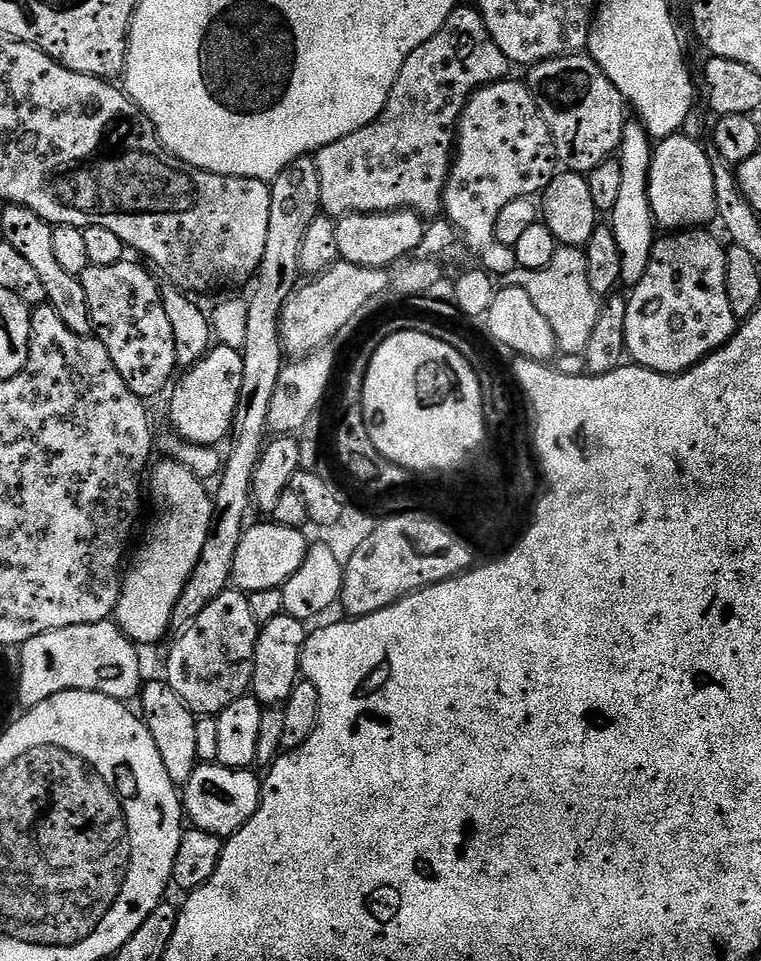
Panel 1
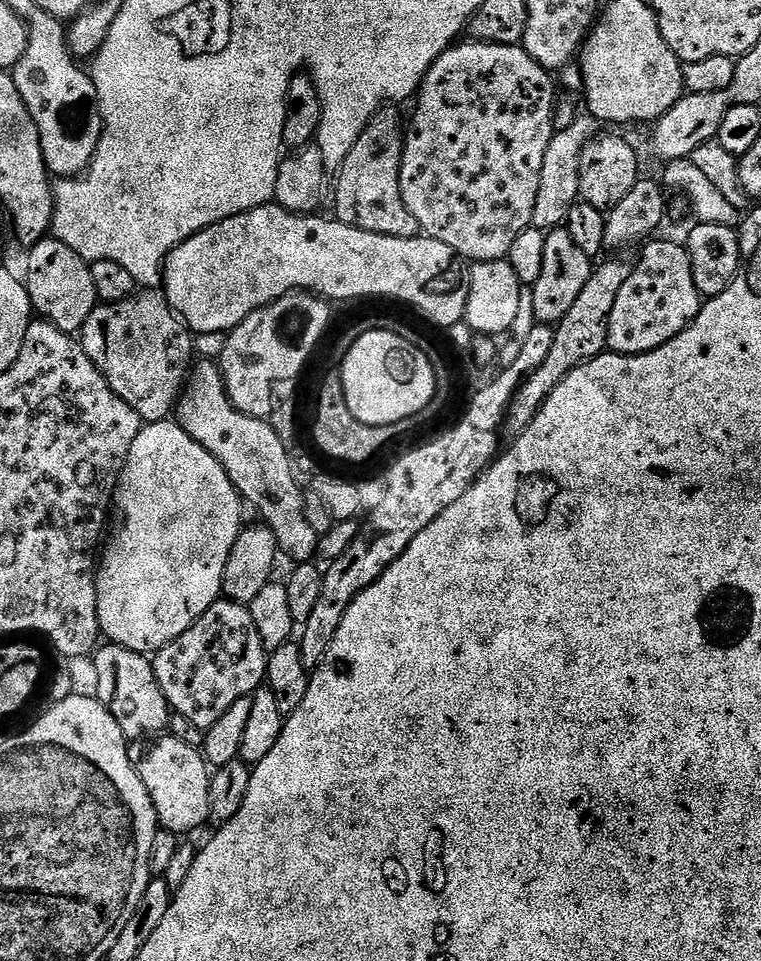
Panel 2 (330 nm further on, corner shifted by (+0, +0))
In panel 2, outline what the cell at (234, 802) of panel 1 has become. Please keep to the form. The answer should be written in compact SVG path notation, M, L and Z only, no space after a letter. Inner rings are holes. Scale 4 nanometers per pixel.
M171 734L161 735L156 742L157 744L138 760L138 771L142 786L146 786L146 794L150 794L150 802L154 802L157 825L165 832L177 834L192 832L203 824L207 825L213 773L203 751L194 746L186 746L182 738Z

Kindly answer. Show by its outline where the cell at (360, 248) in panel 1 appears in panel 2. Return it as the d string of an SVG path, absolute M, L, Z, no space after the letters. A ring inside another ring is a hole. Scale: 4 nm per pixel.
M385 106L377 110L370 118L370 122L364 127L364 133L358 138L358 142L354 142L354 150L350 150L350 154L346 154L346 162L340 164L339 172L335 173L334 184L336 180L336 212L335 219L341 220L343 224L354 226L358 230L370 230L370 234L382 234L383 236L393 236L394 238L414 238L421 235L418 226L418 218L414 218L414 214L410 214L410 210L406 210L406 202L402 202L402 186L400 185L400 167L402 166L402 156L404 154L404 138L406 135L406 120L400 117L400 112L396 106Z

